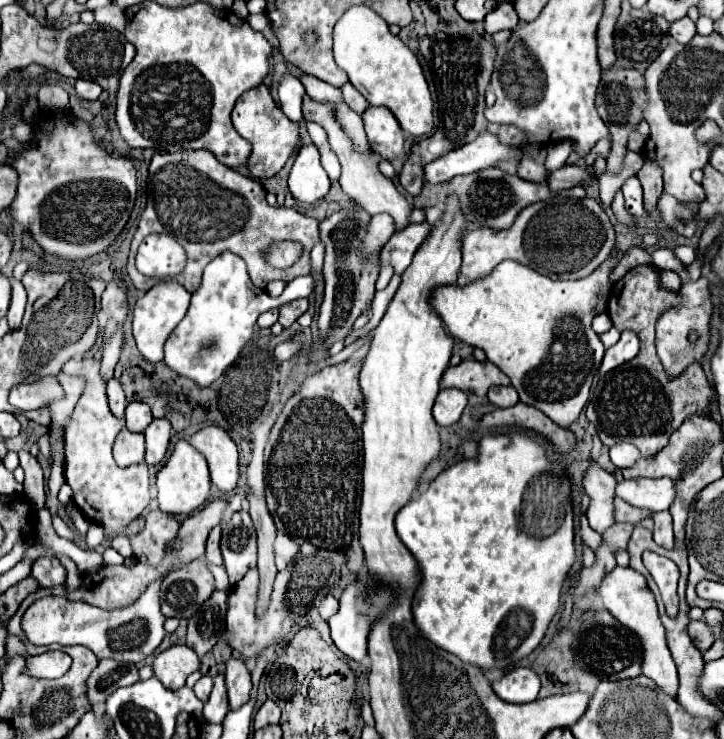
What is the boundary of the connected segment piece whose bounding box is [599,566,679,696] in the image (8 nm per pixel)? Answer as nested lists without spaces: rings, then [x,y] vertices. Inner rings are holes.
[[[617,566],[611,574],[605,576],[599,594],[603,598],[603,606],[625,626],[629,628],[641,642],[643,648],[643,664],[641,670],[647,678],[651,678],[657,686],[665,688],[667,694],[676,696],[679,687],[679,678],[676,664],[672,658],[671,652],[667,646],[666,632],[659,620],[657,612],[657,602],[653,592],[647,588],[645,578],[631,570],[631,568],[621,568]]]

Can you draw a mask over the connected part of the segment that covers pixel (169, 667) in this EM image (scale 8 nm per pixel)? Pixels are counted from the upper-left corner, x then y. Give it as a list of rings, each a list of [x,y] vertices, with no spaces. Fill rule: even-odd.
[[[171,646],[153,660],[155,676],[165,684],[169,690],[179,690],[185,686],[189,674],[201,668],[201,660],[189,646]]]

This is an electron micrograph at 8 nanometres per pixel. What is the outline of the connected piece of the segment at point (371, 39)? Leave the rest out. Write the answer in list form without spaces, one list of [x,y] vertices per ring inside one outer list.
[[[369,6],[349,8],[335,24],[333,38],[335,38],[335,44],[333,44],[335,62],[347,72],[349,82],[365,96],[365,100],[371,106],[387,106],[393,112],[393,116],[397,118],[397,122],[401,124],[401,128],[411,136],[433,134],[433,100],[431,100],[423,70],[419,66],[419,60],[397,36],[393,36],[389,32],[389,26],[377,12],[369,10]]]

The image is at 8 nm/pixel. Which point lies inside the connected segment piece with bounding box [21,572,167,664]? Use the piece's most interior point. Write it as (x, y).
(128, 634)

